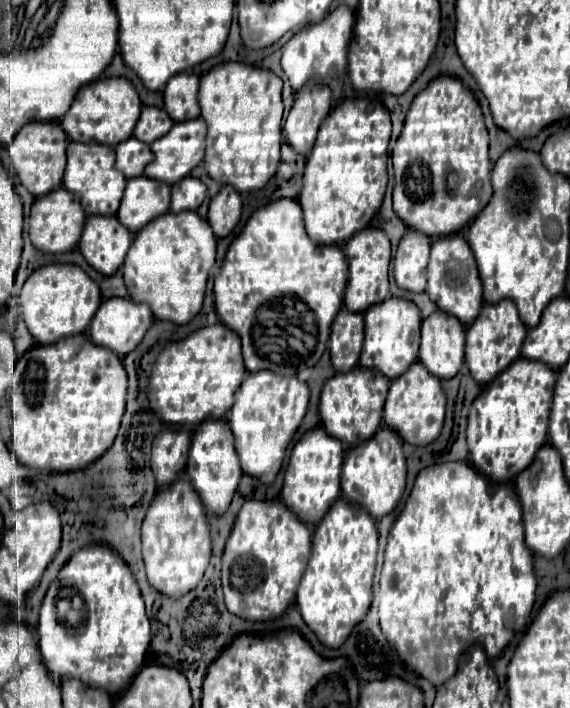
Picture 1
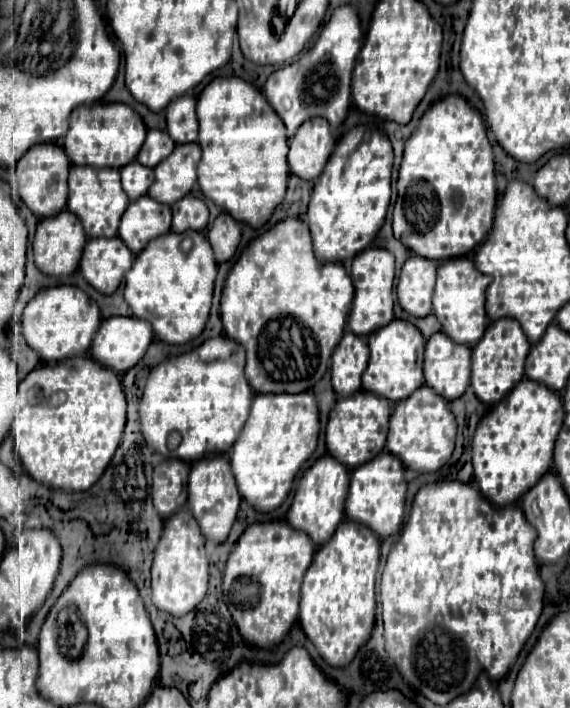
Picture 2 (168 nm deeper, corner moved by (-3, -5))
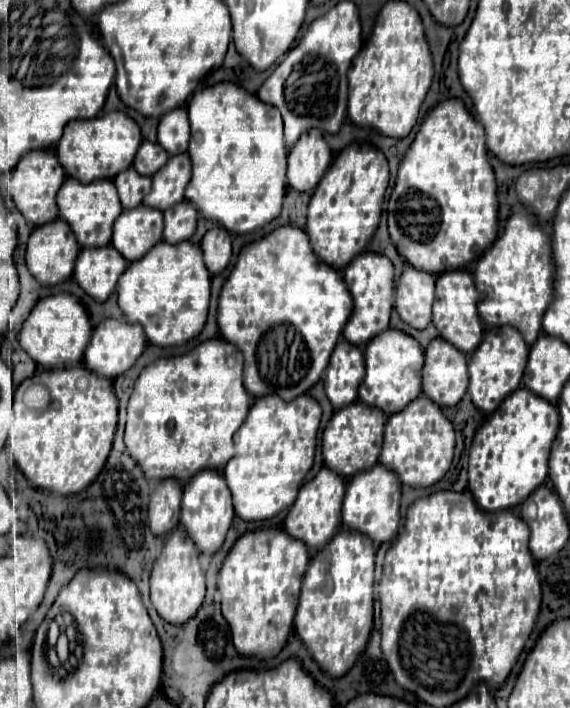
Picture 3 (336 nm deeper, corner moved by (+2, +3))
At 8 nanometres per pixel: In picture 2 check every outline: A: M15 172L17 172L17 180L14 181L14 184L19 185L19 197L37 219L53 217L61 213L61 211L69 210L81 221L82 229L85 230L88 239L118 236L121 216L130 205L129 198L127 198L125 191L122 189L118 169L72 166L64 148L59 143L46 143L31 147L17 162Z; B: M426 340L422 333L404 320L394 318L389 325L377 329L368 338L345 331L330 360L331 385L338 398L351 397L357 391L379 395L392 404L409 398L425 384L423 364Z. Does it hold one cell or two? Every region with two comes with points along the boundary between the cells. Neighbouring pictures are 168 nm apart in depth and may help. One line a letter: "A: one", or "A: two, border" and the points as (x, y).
A: two, border (71, 165), (67, 175), (66, 209)
B: two, border (367, 338), (369, 356), (361, 376), (362, 389)

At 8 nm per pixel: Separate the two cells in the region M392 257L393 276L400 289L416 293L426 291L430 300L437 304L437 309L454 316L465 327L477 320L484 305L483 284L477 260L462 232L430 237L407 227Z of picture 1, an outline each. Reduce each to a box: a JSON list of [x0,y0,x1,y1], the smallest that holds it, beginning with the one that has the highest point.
[[393,227,433,292],[425,232,484,327]]

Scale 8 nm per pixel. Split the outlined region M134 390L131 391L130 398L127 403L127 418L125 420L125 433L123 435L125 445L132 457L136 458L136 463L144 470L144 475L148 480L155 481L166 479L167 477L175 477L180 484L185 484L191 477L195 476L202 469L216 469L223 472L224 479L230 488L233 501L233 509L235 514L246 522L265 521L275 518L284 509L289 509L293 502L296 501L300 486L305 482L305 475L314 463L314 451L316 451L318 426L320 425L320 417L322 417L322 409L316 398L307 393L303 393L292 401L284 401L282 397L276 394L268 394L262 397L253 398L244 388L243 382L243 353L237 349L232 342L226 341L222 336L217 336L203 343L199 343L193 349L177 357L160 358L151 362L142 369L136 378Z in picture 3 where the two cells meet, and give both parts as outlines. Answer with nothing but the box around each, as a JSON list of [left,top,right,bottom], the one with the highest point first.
[[123,335,254,484],[223,393,322,522]]

